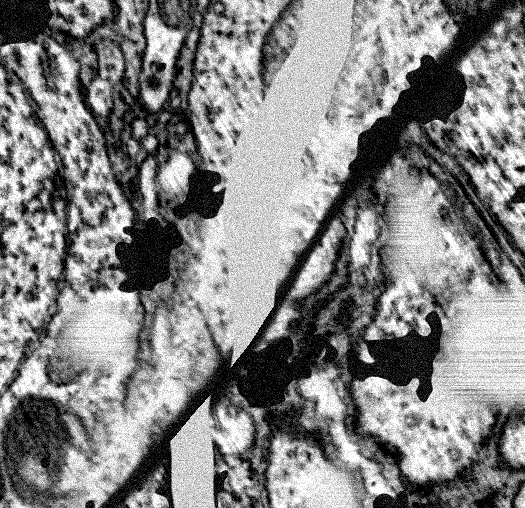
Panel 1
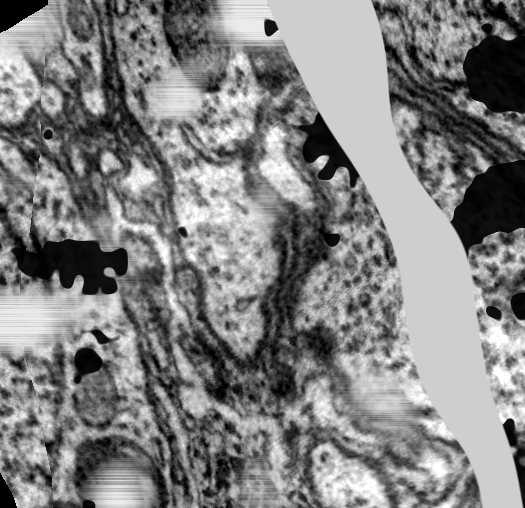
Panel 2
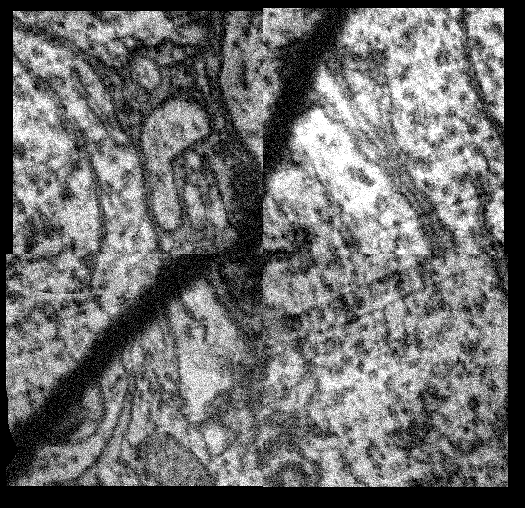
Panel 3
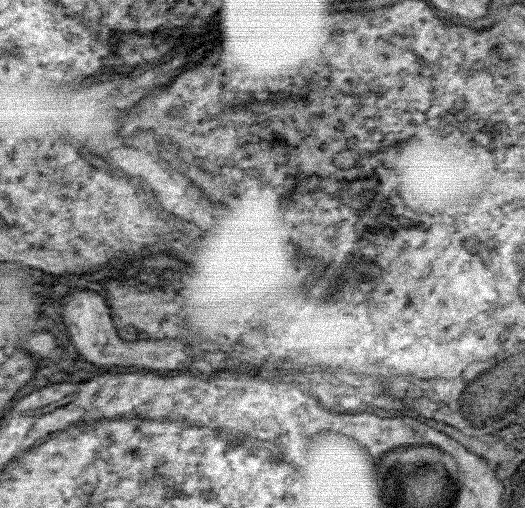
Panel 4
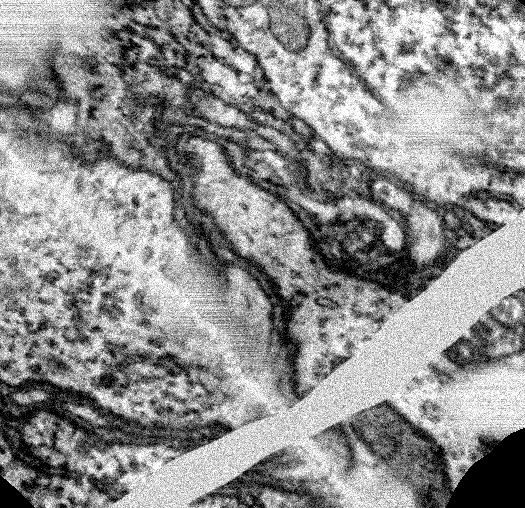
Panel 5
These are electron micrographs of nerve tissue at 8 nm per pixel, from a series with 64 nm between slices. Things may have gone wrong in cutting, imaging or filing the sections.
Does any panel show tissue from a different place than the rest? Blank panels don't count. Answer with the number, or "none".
none

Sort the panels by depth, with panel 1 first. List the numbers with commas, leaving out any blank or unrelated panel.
1, 2, 5, 3, 4

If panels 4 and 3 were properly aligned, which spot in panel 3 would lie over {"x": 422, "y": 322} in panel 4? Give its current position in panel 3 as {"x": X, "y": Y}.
{"x": 229, "y": 385}

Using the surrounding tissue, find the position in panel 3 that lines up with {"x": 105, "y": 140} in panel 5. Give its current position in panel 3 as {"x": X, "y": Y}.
{"x": 277, "y": 377}

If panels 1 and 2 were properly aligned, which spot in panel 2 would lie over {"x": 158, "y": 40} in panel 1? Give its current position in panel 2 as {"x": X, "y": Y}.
{"x": 81, "y": 63}

